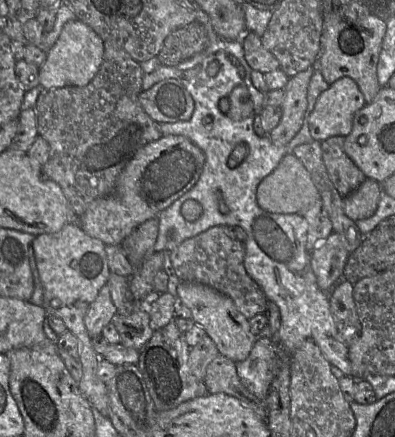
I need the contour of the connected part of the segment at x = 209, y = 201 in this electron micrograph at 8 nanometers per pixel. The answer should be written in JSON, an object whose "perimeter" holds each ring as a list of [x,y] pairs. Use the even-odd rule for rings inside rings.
{"perimeter":[[[209,22],[209,24],[210,25],[204,25],[204,27],[206,28],[207,34],[208,34],[208,38],[209,38],[209,44],[208,44],[207,48],[204,51],[202,51],[201,53],[192,57],[191,59],[184,61],[176,66],[172,66],[172,67],[165,66],[165,65],[161,64],[161,62],[156,57],[150,59],[148,61],[140,62],[140,66],[141,66],[142,71],[143,71],[142,91],[150,89],[153,85],[155,85],[156,83],[158,83],[160,81],[163,81],[166,79],[176,79],[176,80],[179,80],[183,84],[183,86],[190,93],[190,95],[192,96],[192,98],[195,102],[194,113],[189,121],[179,121],[179,122],[175,122],[175,123],[159,123],[162,134],[164,136],[168,136],[168,135],[185,136],[188,139],[190,139],[194,144],[196,144],[205,154],[205,164],[204,164],[202,173],[201,173],[197,183],[187,193],[185,193],[183,196],[181,196],[176,201],[174,201],[168,208],[166,208],[165,210],[163,210],[159,213],[159,215],[158,215],[158,218],[159,218],[158,237],[156,240],[156,244],[154,246],[154,251],[170,252],[173,249],[175,249],[176,247],[178,247],[186,239],[194,237],[194,236],[206,231],[207,229],[209,229],[213,226],[233,226],[233,225],[236,225],[236,226],[242,227],[245,230],[245,232],[247,234],[247,239],[245,241],[245,258],[244,258],[245,270],[248,273],[248,275],[261,287],[261,289],[265,293],[265,295],[269,299],[269,301],[273,301],[278,306],[279,311],[280,311],[280,318],[281,318],[281,325],[280,325],[280,329],[279,329],[279,333],[278,333],[278,343],[273,341],[272,339],[270,339],[270,343],[268,343],[268,344],[262,344],[259,342],[255,342],[248,357],[244,361],[240,361],[240,362],[235,363],[237,375],[238,375],[241,383],[243,384],[243,386],[246,387],[260,401],[265,402],[270,384],[271,384],[271,382],[272,382],[272,380],[277,372],[278,364],[282,360],[289,360],[289,367],[290,367],[290,357],[291,357],[292,353],[301,345],[302,342],[304,342],[306,340],[314,340],[314,339],[318,339],[318,338],[322,338],[322,337],[331,337],[331,317],[330,317],[330,312],[329,312],[329,293],[326,293],[319,288],[319,286],[317,284],[316,277],[313,273],[313,270],[311,267],[311,252],[309,252],[307,249],[307,232],[308,232],[307,221],[305,220],[305,218],[301,214],[296,214],[296,213],[277,214],[277,213],[267,212],[266,210],[262,209],[258,205],[257,199],[256,199],[256,189],[257,189],[258,184],[262,181],[262,179],[264,179],[267,175],[269,175],[272,171],[274,171],[276,169],[276,167],[279,165],[279,163],[284,158],[284,156],[287,154],[291,154],[295,147],[302,145],[302,144],[310,143],[314,139],[311,137],[311,134],[310,134],[309,118],[308,118],[308,114],[307,114],[308,110],[305,111],[303,124],[302,124],[300,131],[286,146],[276,146],[275,144],[273,144],[273,142],[271,141],[271,139],[268,136],[267,137],[259,137],[254,132],[254,129],[253,129],[253,117],[249,117],[249,118],[246,118],[246,119],[240,120],[240,121],[234,121],[234,120],[228,118],[220,110],[219,101],[222,98],[228,98],[228,96],[230,95],[230,93],[232,92],[232,90],[236,86],[245,85],[249,90],[249,94],[250,94],[251,100],[253,102],[254,108],[256,110],[256,113],[259,113],[259,111],[262,109],[262,105],[263,105],[263,101],[264,101],[264,93],[261,92],[260,90],[258,90],[252,83],[252,80],[251,80],[252,69],[248,65],[247,61],[245,60],[244,50],[243,50],[243,46],[242,46],[241,41],[238,41],[238,40],[229,41],[229,40],[225,40],[225,39],[221,38],[214,31],[211,22]],[[211,62],[217,62],[219,64],[219,72],[214,77],[209,76],[207,73],[207,67]],[[240,143],[246,144],[247,154],[245,155],[243,160],[236,167],[231,168],[228,166],[228,159],[232,155],[234,149]],[[188,199],[198,201],[203,208],[202,215],[197,221],[189,222],[181,214],[181,206]]]}

